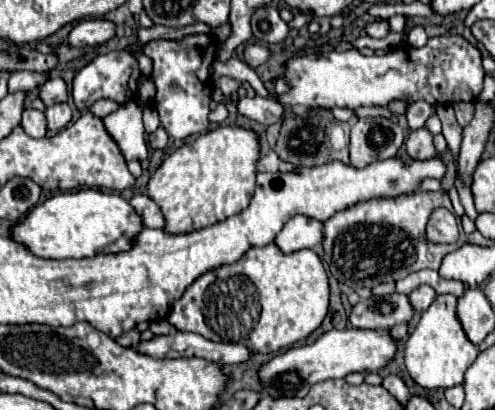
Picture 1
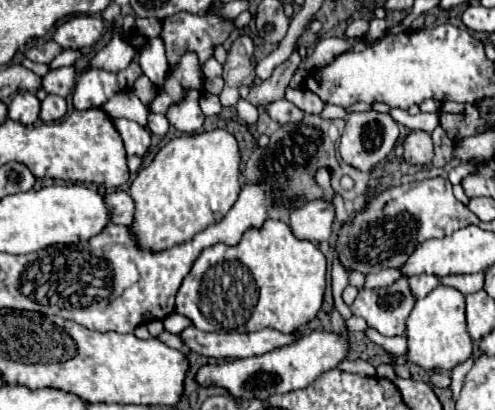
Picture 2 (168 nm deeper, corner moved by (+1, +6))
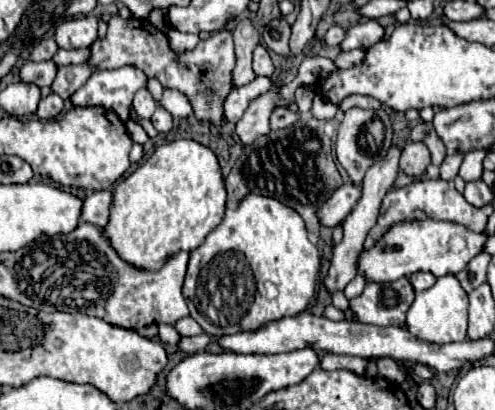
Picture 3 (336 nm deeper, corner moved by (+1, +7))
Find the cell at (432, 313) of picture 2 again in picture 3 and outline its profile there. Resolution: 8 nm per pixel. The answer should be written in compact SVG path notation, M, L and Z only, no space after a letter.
M453 274L437 278L437 282L419 292L407 310L407 330L421 340L433 344L461 342L467 338L467 292L461 288L459 280Z

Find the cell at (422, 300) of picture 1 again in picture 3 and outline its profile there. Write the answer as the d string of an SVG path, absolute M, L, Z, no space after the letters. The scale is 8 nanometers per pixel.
M415 272L411 278L409 278L409 282L413 284L413 288L415 288L415 292L421 292L421 290L427 290L427 288L431 288L433 284L435 284L435 276L431 276L429 272Z

